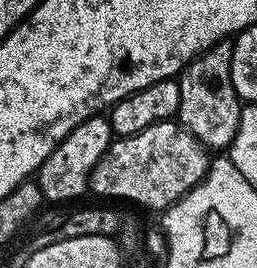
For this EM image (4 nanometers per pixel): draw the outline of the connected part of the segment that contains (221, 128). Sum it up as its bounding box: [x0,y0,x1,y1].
[177,39,241,151]

